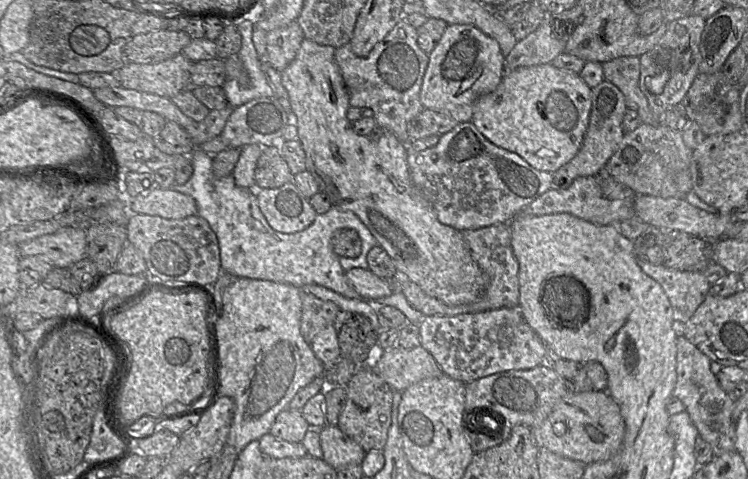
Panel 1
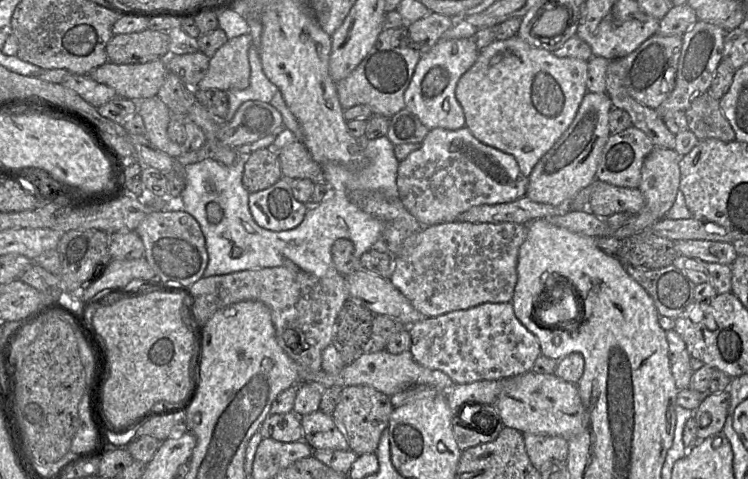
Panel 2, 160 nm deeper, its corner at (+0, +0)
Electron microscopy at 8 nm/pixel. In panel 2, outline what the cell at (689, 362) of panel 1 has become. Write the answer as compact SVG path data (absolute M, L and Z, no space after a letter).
M674 330L666 331L669 347L669 359L672 375L679 390L690 389L689 383L693 374L691 355L680 335Z

